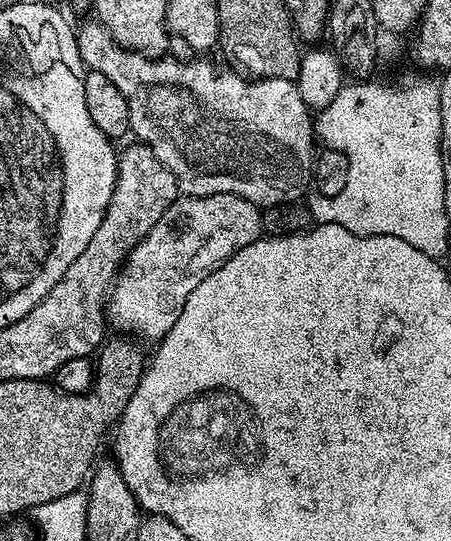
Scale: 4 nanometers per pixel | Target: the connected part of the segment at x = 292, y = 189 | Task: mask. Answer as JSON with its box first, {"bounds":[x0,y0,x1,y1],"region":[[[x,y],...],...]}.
{"bounds":[77,22,317,210],"region":[[[98,22],[78,25],[77,39],[79,42],[79,53],[84,65],[92,72],[105,74],[105,78],[109,78],[109,82],[113,82],[113,86],[117,86],[117,90],[121,90],[121,94],[125,94],[125,102],[129,102],[129,122],[131,123],[131,132],[134,139],[151,147],[155,157],[173,174],[173,178],[179,184],[179,190],[182,195],[212,196],[213,194],[237,194],[241,198],[256,204],[260,210],[266,210],[285,202],[299,202],[308,195],[307,187],[310,189],[313,184],[313,153],[317,148],[317,137],[313,131],[312,113],[301,98],[296,81],[286,80],[285,78],[269,78],[268,80],[248,78],[238,71],[235,71],[235,73],[230,72],[227,68],[218,68],[217,65],[210,64],[209,61],[205,60],[207,58],[179,61],[172,58],[142,56],[140,52],[130,52],[129,49],[116,44],[112,40],[110,32]]]}

